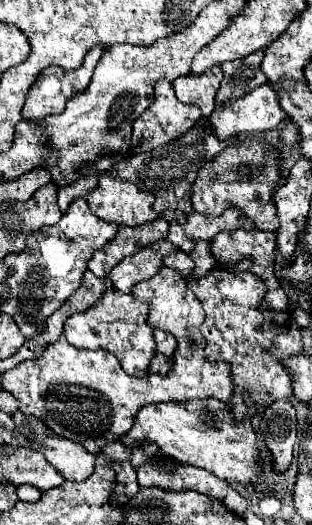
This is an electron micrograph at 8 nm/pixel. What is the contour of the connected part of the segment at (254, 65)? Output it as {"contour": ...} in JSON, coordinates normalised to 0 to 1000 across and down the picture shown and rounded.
{"contour":[[[840,93],[827,101],[808,101],[801,109],[776,109],[763,116],[718,116],[712,120],[718,147],[712,147],[705,170],[686,185],[692,204],[724,200],[724,192],[782,185],[808,170],[853,158],[853,143],[833,131],[846,101],[853,101],[853,93]]]}

